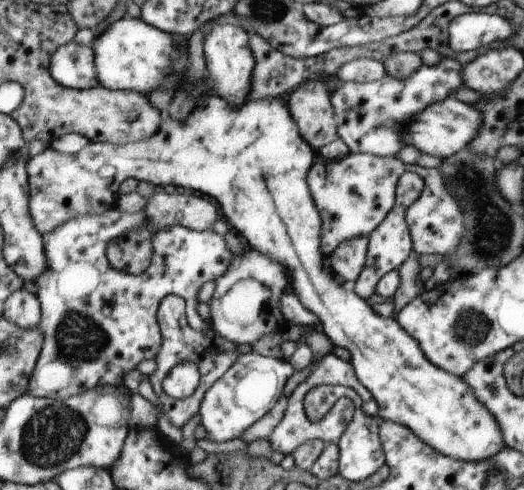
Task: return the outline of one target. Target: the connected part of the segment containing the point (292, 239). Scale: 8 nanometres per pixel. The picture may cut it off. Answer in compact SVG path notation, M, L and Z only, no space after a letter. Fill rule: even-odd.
M206 93L202 106L195 106L186 120L182 122L178 120L172 120L169 116L164 116L161 121L159 130L146 140L140 140L134 143L126 144L112 144L112 143L90 143L88 147L78 152L78 154L64 154L54 150L52 146L48 147L42 154L31 157L27 162L27 171L30 184L30 210L32 212L32 220L36 224L36 228L40 230L42 235L49 235L54 232L56 228L64 226L68 220L72 218L78 218L78 216L88 216L88 214L104 214L110 209L118 207L119 199L121 198L121 186L125 180L135 178L138 180L144 180L151 182L154 185L159 184L166 189L182 190L186 188L197 194L202 194L205 197L214 199L218 204L222 204L221 210L224 210L224 214L228 216L228 220L234 224L234 228L238 232L242 232L248 240L250 240L250 246L260 250L262 254L274 258L274 262L282 264L286 268L286 272L290 272L290 287L296 298L300 300L302 306L308 308L310 312L316 316L316 320L320 323L326 338L334 346L338 344L338 347L343 348L346 358L350 354L349 362L352 362L352 368L358 382L364 385L364 388L370 393L370 396L374 399L377 406L376 417L379 421L392 421L396 424L405 425L406 428L411 429L422 441L425 441L427 445L430 445L433 449L442 453L444 456L449 456L454 460L460 460L460 462L478 462L478 460L486 460L490 456L499 453L502 448L505 447L501 438L501 429L498 428L498 422L494 420L492 414L474 398L474 394L470 392L470 386L466 384L461 377L454 375L453 373L446 372L444 369L438 368L434 365L421 351L420 345L397 323L393 317L382 318L378 316L377 312L374 312L370 308L370 303L364 298L360 298L358 293L355 293L351 285L347 285L342 282L335 274L330 278L330 269L325 263L325 258L320 256L320 216L312 204L312 198L310 198L310 192L308 192L308 186L306 186L306 172L308 168L312 166L312 150L310 150L309 143L300 135L297 129L297 124L294 124L293 117L290 116L289 108L286 108L286 104L280 100L280 98L266 98L266 100L248 101L244 102L242 106L232 106L232 104L223 103L219 98L211 98L210 93Z

